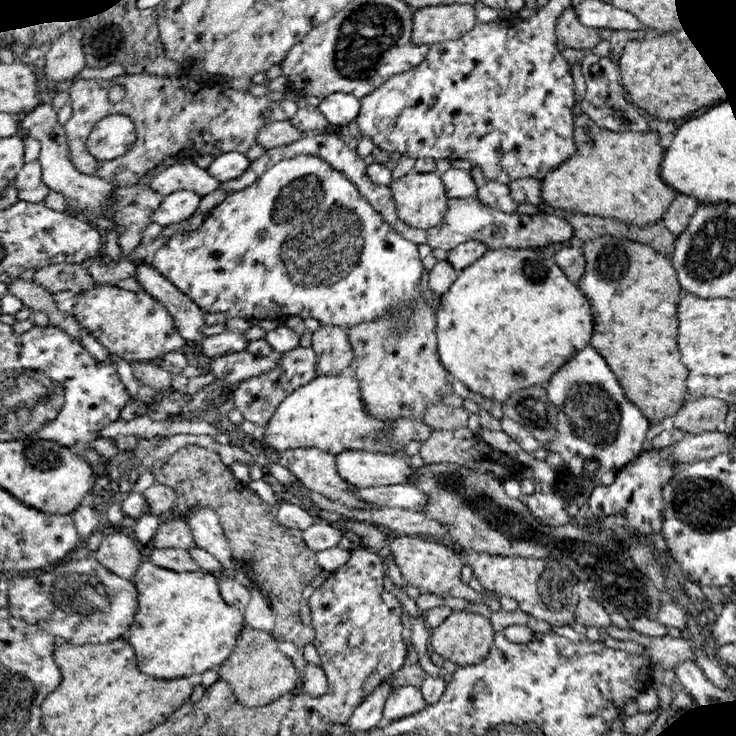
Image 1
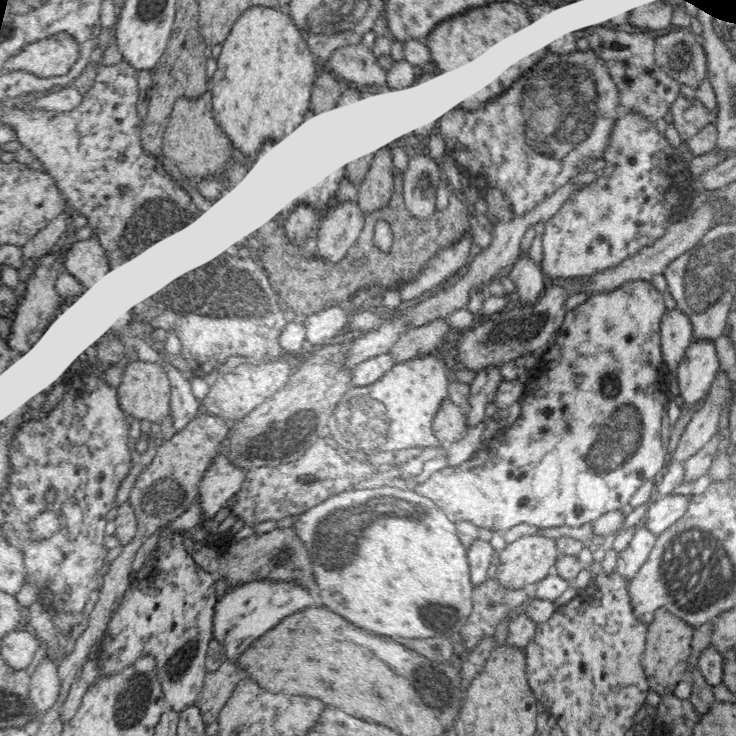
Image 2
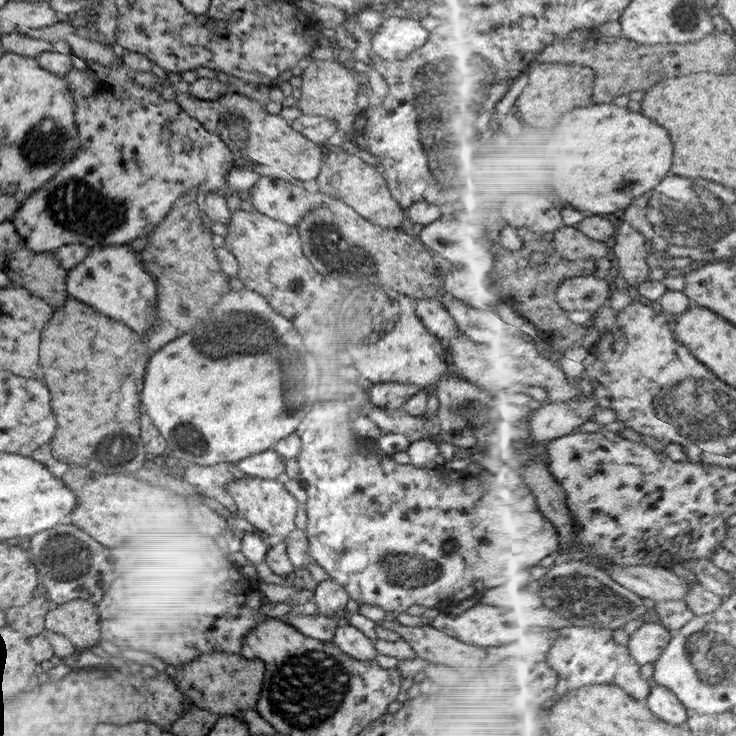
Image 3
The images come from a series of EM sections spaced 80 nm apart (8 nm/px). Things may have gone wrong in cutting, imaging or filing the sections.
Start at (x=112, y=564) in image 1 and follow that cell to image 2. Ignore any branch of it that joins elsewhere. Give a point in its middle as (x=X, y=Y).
(x=358, y=66)

